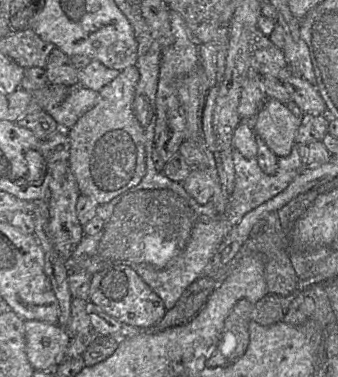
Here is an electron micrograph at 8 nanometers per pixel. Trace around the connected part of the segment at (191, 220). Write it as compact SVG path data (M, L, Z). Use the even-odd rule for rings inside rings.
M155 120L145 129L146 173L135 187L114 198L111 202L99 205L96 216L103 220L103 228L95 235L83 235L69 259L70 271L93 275L111 265L129 266L134 269L145 283L162 299L165 308L171 310L183 292L198 278L202 277L206 266L215 255L219 245L242 218L260 205L283 192L302 171L303 162L294 150L286 157L278 158L275 174L267 175L260 169L256 158L246 159L233 149L232 159L235 168L235 186L230 195L226 211L219 214L212 201L206 205L198 204L183 188L182 183L167 178L155 167L152 155L154 151Z

